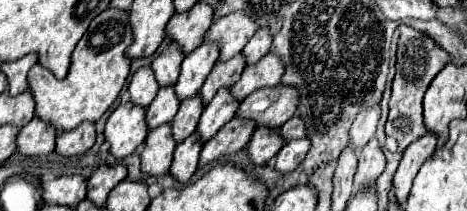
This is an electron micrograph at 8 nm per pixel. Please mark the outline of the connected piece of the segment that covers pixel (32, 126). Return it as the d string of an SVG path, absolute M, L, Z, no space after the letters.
M33 117L17 135L17 149L23 155L47 155L55 149L57 129L43 121L41 117Z

